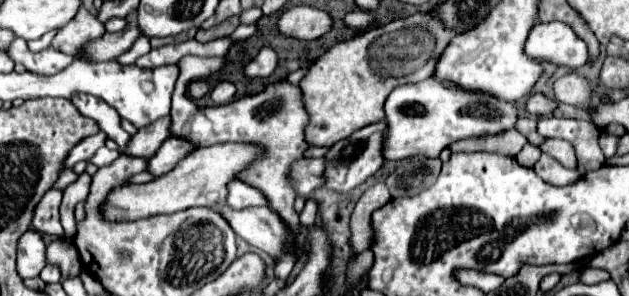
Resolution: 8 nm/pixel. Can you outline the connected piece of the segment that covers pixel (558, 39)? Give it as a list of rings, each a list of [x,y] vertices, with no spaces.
[[[538,22],[528,36],[526,54],[540,62],[580,68],[586,62],[588,46],[566,22]]]

